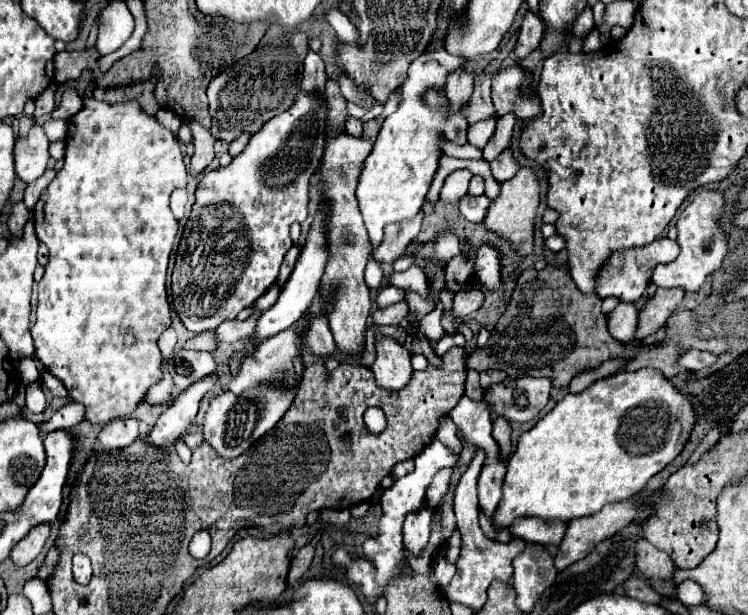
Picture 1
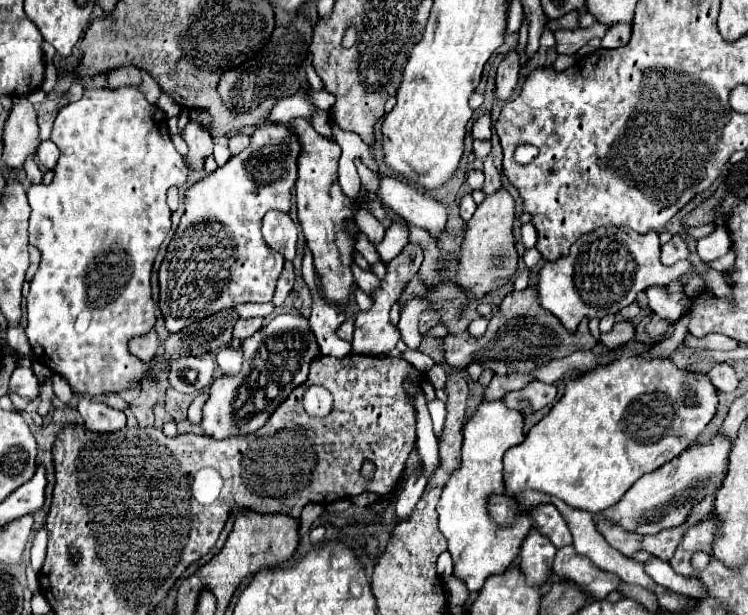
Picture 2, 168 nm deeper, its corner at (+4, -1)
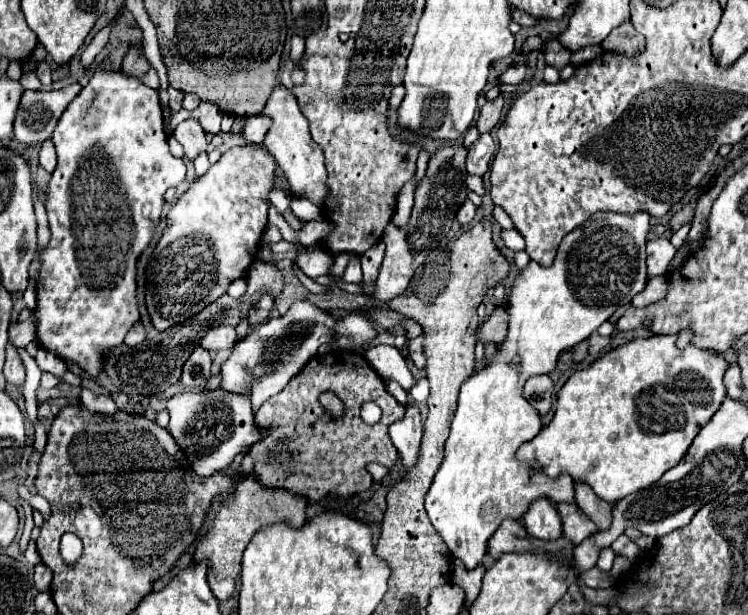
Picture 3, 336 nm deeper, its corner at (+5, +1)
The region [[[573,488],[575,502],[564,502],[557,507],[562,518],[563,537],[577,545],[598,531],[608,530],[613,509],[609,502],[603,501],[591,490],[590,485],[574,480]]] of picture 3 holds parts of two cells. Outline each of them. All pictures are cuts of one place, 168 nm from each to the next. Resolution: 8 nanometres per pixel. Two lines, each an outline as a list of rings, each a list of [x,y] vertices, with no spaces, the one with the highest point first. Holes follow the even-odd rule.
[[[573,481],[575,503],[579,509],[587,514],[587,517],[594,521],[594,525],[599,531],[608,530],[612,522],[612,507],[609,502],[603,501],[595,492],[591,490],[590,485],[585,485],[581,481]]]
[[[564,502],[559,505],[558,513],[562,518],[563,537],[567,538],[572,545],[577,545],[586,538],[598,533],[599,528],[594,525],[590,517],[583,513],[575,502]]]

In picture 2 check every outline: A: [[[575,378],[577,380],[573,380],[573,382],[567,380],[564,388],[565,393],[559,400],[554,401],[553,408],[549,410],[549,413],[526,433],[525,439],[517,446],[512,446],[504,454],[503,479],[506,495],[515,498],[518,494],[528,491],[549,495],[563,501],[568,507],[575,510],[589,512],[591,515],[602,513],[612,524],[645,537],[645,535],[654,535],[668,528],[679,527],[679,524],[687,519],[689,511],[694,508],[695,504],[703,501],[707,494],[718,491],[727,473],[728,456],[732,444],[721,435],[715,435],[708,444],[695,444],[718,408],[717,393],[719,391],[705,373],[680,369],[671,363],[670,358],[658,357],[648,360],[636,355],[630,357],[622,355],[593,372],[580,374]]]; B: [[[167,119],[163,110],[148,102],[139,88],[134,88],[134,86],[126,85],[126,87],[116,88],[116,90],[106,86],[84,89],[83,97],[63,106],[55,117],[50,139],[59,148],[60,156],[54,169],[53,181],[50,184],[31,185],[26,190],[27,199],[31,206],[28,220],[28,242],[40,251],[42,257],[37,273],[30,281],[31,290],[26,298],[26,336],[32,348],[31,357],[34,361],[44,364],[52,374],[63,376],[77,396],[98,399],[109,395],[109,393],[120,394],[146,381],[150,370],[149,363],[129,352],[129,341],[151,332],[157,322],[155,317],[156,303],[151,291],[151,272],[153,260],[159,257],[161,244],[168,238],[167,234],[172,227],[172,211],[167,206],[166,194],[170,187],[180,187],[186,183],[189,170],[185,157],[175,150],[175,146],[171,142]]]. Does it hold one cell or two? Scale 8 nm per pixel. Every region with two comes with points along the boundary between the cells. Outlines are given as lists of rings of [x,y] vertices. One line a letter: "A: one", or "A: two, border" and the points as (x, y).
A: two, border (694, 444), (691, 444), (668, 462), (644, 474), (620, 499), (601, 512)
B: one

